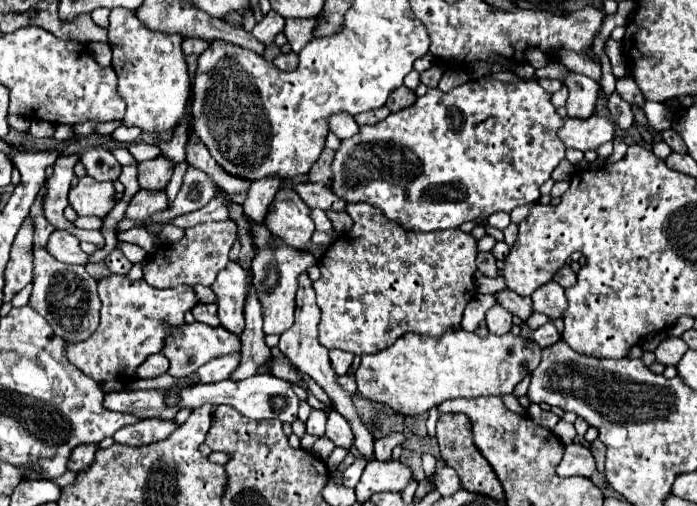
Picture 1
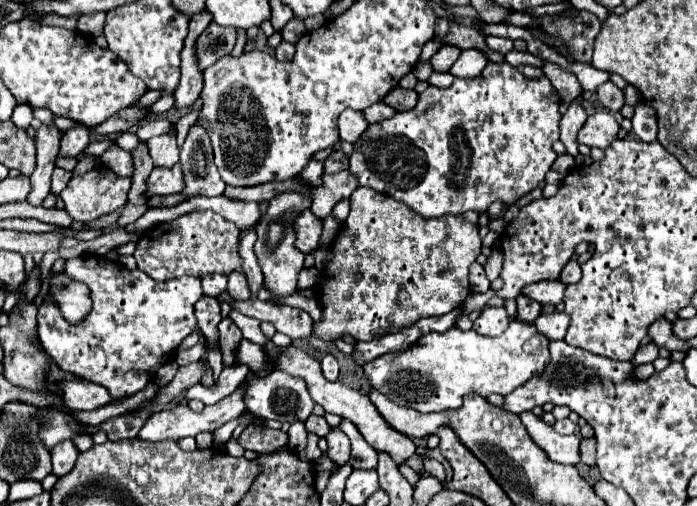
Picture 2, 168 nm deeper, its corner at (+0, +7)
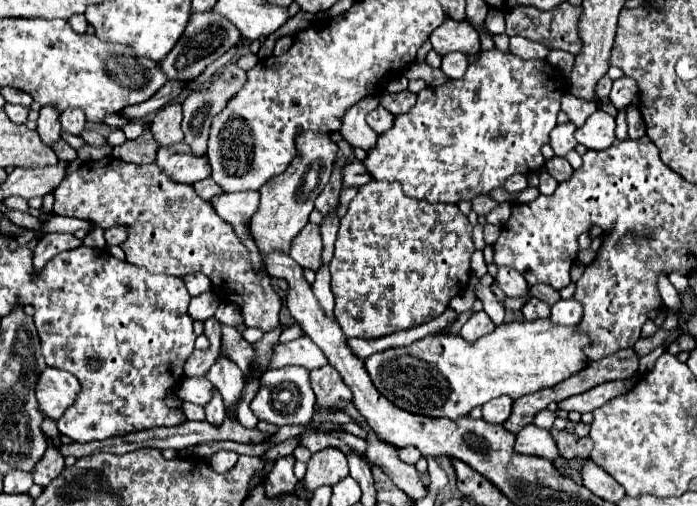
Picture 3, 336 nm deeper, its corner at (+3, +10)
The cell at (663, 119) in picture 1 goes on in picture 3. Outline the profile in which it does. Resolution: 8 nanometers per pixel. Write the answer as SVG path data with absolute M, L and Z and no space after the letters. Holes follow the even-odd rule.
M631 104L625 108L625 112L627 112L627 124L629 124L629 138L645 136L645 122L643 122L639 108Z

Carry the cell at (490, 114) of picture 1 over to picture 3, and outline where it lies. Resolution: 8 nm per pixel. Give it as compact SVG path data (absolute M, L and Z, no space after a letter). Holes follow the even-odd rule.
M499 50L481 52L461 80L423 88L417 94L417 104L407 114L395 116L393 126L379 134L377 144L367 152L367 158L361 160L361 164L373 180L399 182L403 192L417 200L431 204L473 200L479 194L489 194L493 188L501 188L509 176L517 172L527 174L545 164L541 146L549 142L549 132L557 124L563 92L565 80L553 76L551 66L545 60L523 60Z

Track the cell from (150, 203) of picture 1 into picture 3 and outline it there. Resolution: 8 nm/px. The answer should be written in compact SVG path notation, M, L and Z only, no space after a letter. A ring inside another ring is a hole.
M183 142L179 146L159 148L155 162L171 180L183 184L193 184L211 174L207 158L195 158Z

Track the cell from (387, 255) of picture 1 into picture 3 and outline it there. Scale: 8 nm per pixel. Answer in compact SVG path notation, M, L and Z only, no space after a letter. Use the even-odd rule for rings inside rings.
M371 180L359 188L339 224L335 256L329 264L331 292L335 296L335 320L347 338L365 340L425 324L443 314L449 300L467 288L471 278L469 260L473 252L471 224L455 204L419 202L405 196L399 184Z

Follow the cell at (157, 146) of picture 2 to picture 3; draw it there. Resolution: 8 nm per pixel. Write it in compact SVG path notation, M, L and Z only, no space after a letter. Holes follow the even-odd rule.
M171 102L165 108L161 108L151 120L151 134L157 140L157 144L163 148L183 142L181 104Z

